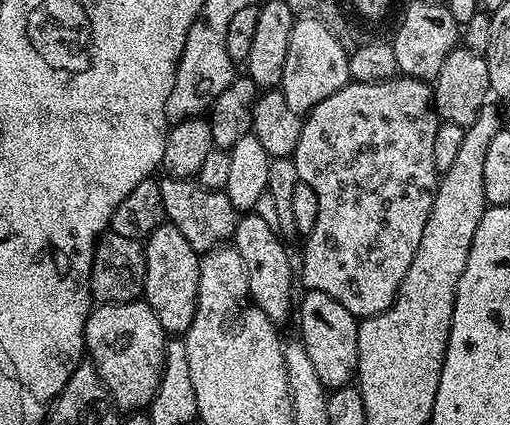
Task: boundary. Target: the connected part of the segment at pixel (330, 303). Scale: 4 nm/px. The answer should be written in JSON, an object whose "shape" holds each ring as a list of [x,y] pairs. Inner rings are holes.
{"shape":[[[307,289],[304,297],[297,301],[297,321],[299,333],[305,351],[309,351],[309,360],[317,371],[317,379],[328,391],[348,388],[356,380],[359,372],[357,355],[357,331],[359,321],[337,299],[325,295],[325,291]]]}

